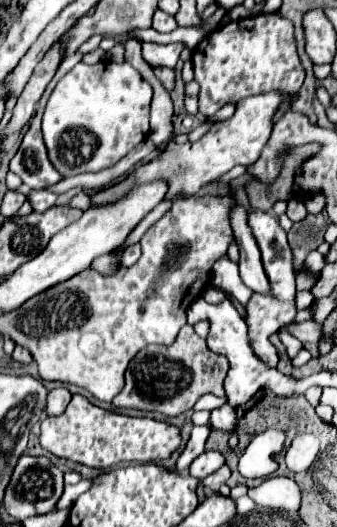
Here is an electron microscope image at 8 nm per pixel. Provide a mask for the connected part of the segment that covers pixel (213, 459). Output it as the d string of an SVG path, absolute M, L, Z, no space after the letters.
M204 452L192 462L190 474L198 480L204 480L208 474L216 472L222 466L224 466L224 454L222 452Z

